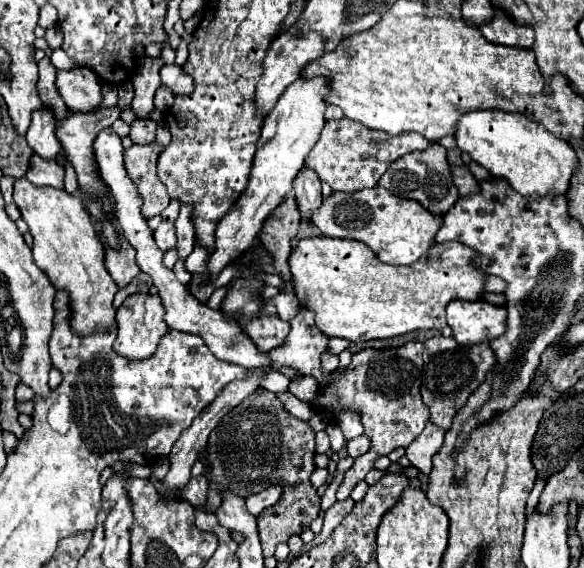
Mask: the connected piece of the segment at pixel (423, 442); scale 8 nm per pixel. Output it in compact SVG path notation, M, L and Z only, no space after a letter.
M428 422L428 426L416 438L416 442L412 442L406 448L406 458L422 474L428 474L432 470L432 456L440 450L442 444L444 444L444 430L438 430L438 428L434 428L434 424Z

